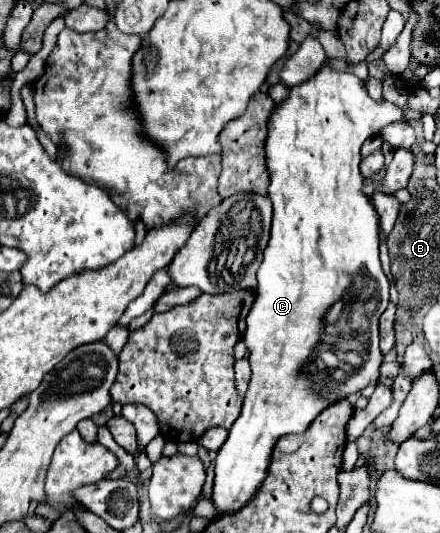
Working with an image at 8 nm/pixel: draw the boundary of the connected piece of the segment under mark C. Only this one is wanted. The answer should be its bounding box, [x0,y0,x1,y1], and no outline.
[212,63,406,513]

